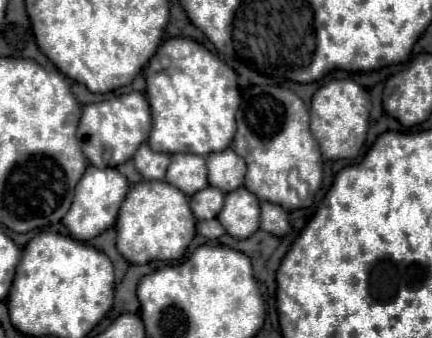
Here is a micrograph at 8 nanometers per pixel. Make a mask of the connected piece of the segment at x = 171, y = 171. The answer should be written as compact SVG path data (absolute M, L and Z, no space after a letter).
M172 154L172 162L166 172L166 182L182 190L186 196L196 194L208 186L206 162L198 154Z

